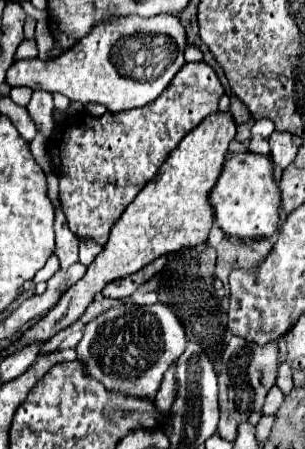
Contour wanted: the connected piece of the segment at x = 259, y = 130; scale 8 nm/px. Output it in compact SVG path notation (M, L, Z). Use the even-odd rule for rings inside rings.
M259 119L259 121L253 125L253 129L251 129L253 135L261 135L261 137L269 137L273 131L275 131L275 125L273 125L269 119Z

